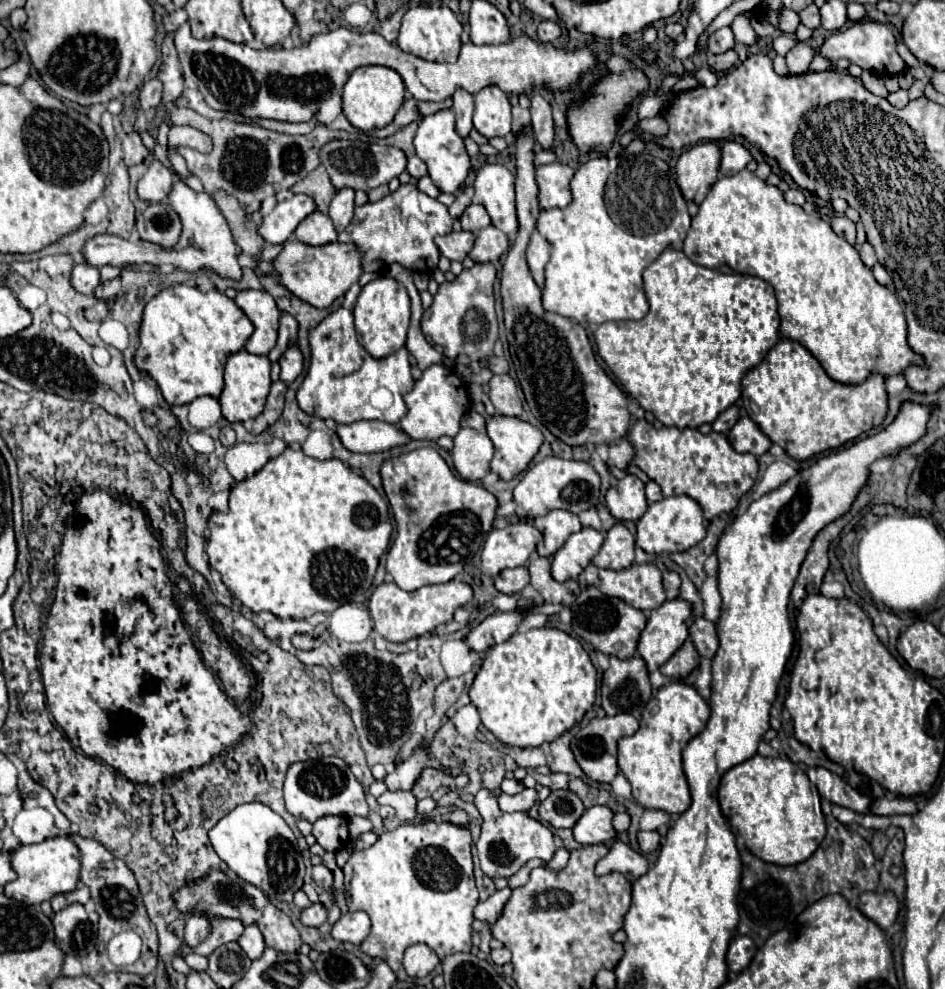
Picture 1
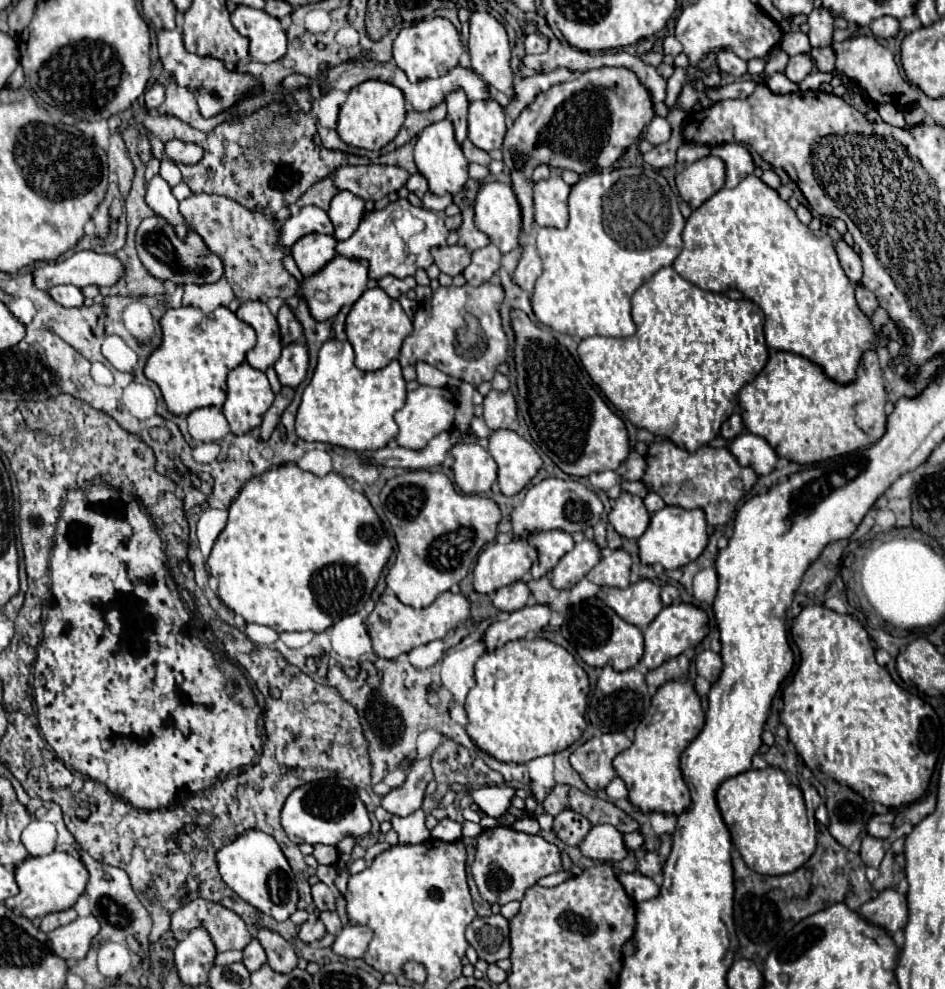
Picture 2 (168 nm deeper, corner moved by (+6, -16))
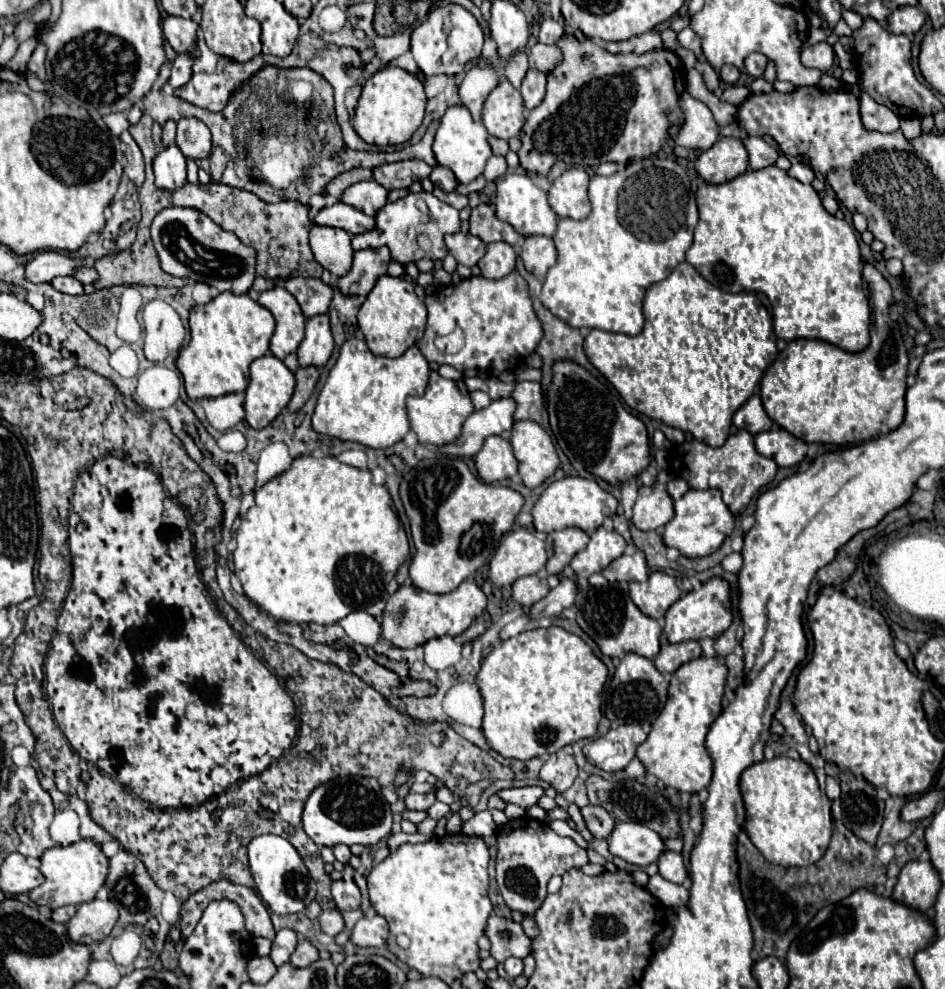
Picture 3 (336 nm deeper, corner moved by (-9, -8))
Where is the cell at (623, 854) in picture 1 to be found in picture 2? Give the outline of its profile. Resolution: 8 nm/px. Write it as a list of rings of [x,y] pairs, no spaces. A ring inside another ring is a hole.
[[[621,872],[619,882],[623,884],[629,898],[635,900],[635,902],[651,900],[659,894],[659,886],[651,878],[643,876],[641,872]]]

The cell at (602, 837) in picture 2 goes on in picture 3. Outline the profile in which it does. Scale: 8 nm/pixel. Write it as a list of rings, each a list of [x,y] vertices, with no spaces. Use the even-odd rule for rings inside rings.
[[[636,822],[616,824],[608,844],[614,856],[640,868],[656,862],[658,856],[666,850],[662,838],[654,830]]]

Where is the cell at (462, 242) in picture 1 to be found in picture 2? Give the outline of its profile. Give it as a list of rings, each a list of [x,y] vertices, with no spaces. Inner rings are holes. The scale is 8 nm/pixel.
[[[443,246],[443,248],[433,248],[431,250],[435,264],[439,266],[441,272],[449,274],[449,276],[457,276],[461,274],[469,262],[471,262],[471,252],[465,246]]]

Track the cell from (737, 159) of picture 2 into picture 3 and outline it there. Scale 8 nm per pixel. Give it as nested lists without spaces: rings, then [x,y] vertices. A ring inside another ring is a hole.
[[[746,138],[744,140],[744,146],[748,150],[748,156],[750,156],[750,168],[752,170],[760,170],[760,168],[766,168],[766,166],[772,166],[776,160],[778,160],[778,150],[768,146],[762,138]]]

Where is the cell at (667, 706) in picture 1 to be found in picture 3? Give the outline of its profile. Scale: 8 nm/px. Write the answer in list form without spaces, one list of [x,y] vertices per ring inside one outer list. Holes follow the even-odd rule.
[[[700,656],[682,664],[672,680],[668,690],[668,702],[648,738],[636,748],[636,756],[646,766],[646,772],[660,778],[666,786],[672,786],[680,792],[700,792],[710,784],[712,778],[712,756],[706,750],[706,734],[710,724],[722,712],[722,694],[726,688],[726,668],[720,658]]]

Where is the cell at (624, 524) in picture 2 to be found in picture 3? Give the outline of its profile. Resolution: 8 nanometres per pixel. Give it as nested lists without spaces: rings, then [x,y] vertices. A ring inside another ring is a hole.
[[[640,486],[632,524],[638,530],[658,530],[674,516],[674,500],[662,486]]]

